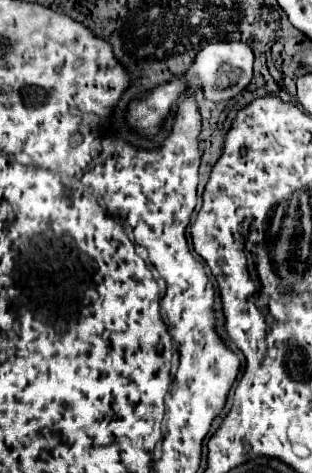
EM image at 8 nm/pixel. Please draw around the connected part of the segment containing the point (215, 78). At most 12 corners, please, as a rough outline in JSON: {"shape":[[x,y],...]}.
{"shape":[[244,42],[200,50],[186,78],[206,98],[234,98],[250,84],[254,54]]}

